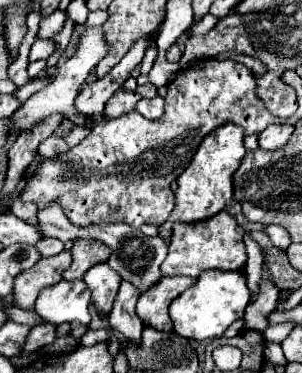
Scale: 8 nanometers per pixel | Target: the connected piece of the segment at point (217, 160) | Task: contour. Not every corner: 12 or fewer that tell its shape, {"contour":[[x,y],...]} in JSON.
{"contour":[[238,125],[212,131],[176,179],[174,223],[198,223],[226,207],[246,155]]}

